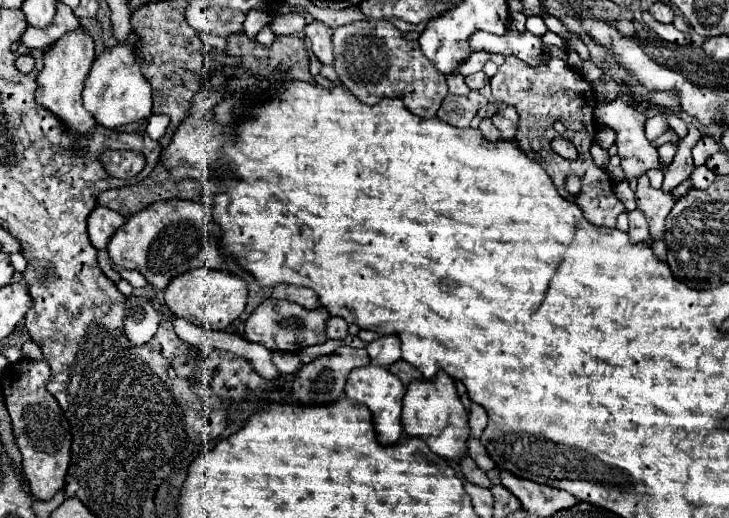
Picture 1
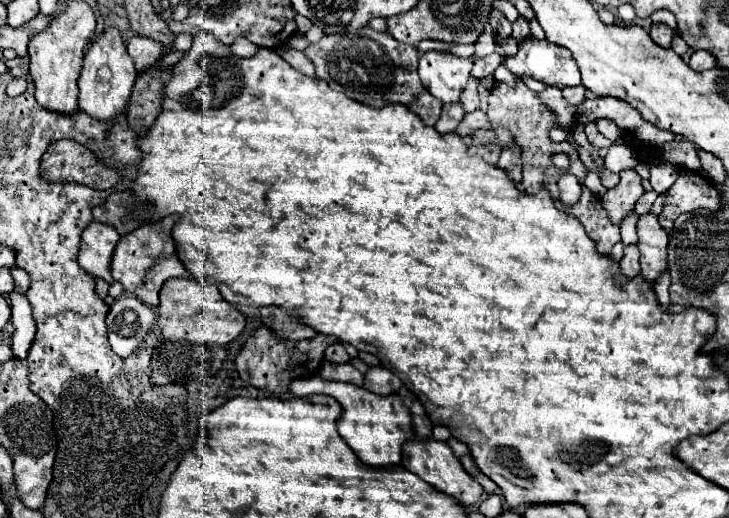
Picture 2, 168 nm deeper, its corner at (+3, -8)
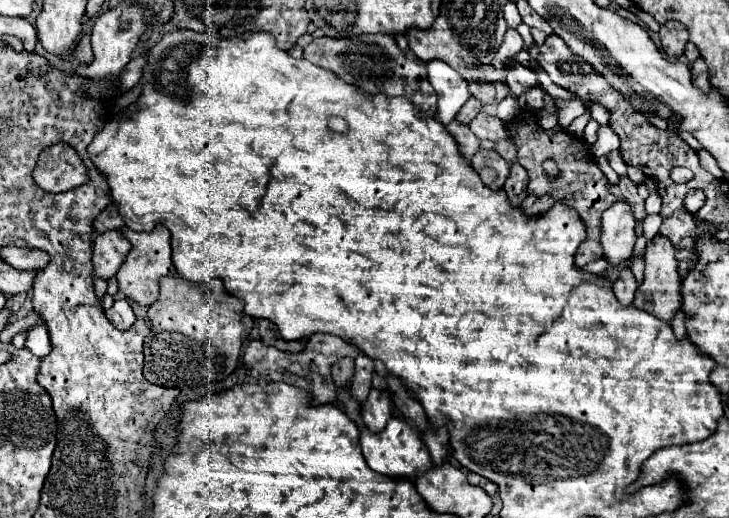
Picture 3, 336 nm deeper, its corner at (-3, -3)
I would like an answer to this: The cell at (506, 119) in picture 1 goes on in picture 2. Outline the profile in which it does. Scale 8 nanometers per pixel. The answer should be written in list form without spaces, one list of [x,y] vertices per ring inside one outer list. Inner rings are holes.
[[[512,145],[512,147],[508,147],[508,149],[502,151],[500,161],[498,161],[498,167],[504,169],[514,183],[522,181],[522,167],[520,167],[522,163],[520,163],[520,159],[522,159],[520,149],[516,145]]]

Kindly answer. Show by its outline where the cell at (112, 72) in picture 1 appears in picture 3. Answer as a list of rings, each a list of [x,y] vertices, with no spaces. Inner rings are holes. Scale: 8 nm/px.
[[[120,4],[114,10],[108,10],[106,14],[98,16],[94,22],[92,30],[92,50],[94,50],[94,60],[86,66],[79,66],[75,74],[92,78],[92,80],[106,80],[106,82],[116,82],[126,68],[126,64],[132,58],[132,52],[140,40],[140,34],[144,32],[146,22],[142,16],[142,8],[138,4]]]

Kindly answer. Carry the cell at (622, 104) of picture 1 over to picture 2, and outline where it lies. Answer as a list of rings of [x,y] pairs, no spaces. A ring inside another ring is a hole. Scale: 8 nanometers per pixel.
[[[622,171],[620,173],[620,183],[606,191],[606,195],[602,197],[602,205],[608,211],[608,219],[614,225],[620,225],[622,219],[626,215],[630,215],[634,211],[634,203],[638,201],[638,197],[644,193],[642,189],[642,179],[636,171]]]

